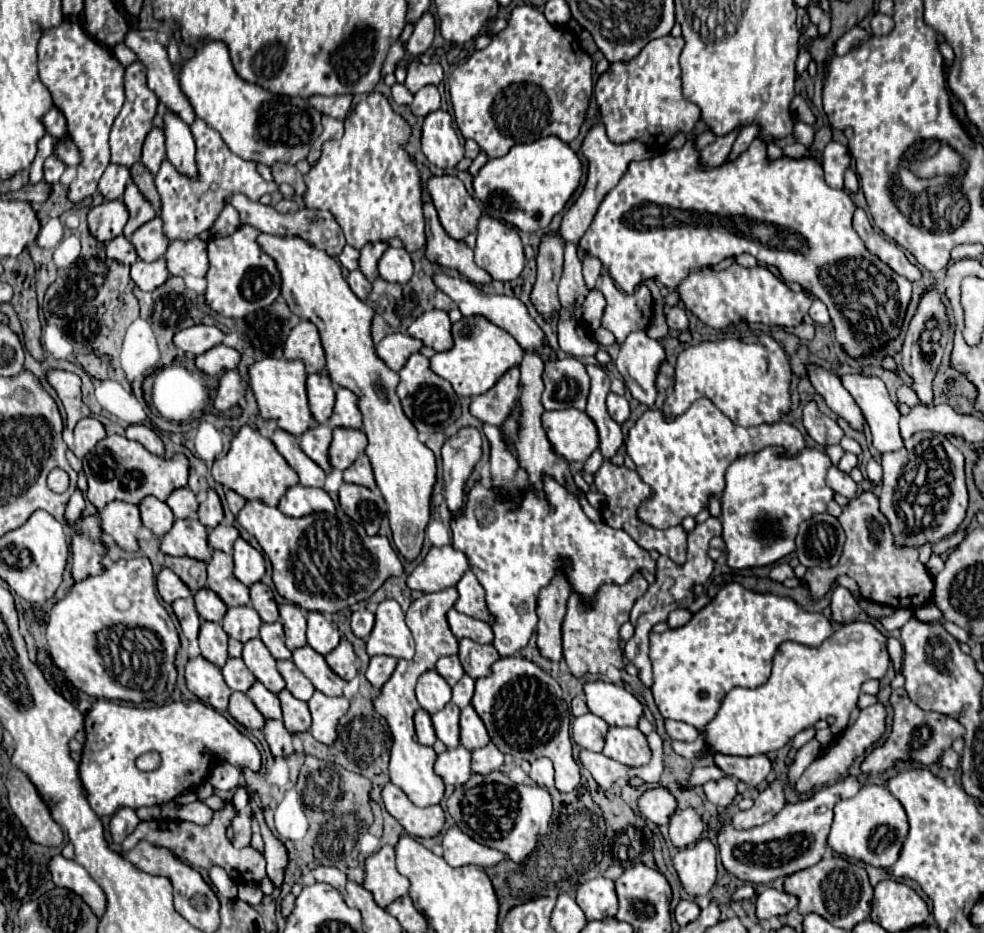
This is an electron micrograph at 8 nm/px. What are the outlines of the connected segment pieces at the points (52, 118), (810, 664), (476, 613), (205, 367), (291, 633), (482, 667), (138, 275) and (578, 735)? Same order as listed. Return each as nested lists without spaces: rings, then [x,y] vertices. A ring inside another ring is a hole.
[[[52,107],[52,109],[42,117],[42,125],[46,127],[48,135],[52,135],[52,137],[62,137],[62,135],[66,135],[66,119],[62,117],[62,113],[60,113],[56,107]]]
[[[854,621],[848,625],[842,625],[832,637],[828,637],[820,647],[804,647],[800,643],[786,641],[778,647],[774,657],[774,667],[770,679],[756,687],[756,689],[744,689],[734,687],[726,693],[716,717],[706,723],[702,735],[704,735],[704,749],[702,757],[710,755],[736,755],[736,757],[754,757],[764,755],[770,751],[782,749],[796,733],[814,727],[816,721],[834,717],[836,719],[836,733],[840,733],[848,725],[850,711],[858,705],[860,685],[868,679],[880,679],[884,677],[886,669],[890,665],[890,657],[886,651],[886,637],[870,623]]]
[[[466,571],[462,575],[456,589],[458,589],[460,597],[454,603],[454,609],[458,613],[470,615],[470,617],[476,617],[482,621],[490,621],[490,613],[486,609],[486,599],[484,599],[484,589],[472,571]]]
[[[216,345],[212,349],[208,349],[206,353],[196,357],[196,367],[200,371],[204,371],[210,377],[222,377],[222,373],[236,369],[236,365],[240,363],[240,353],[232,347],[224,347],[224,345]]]
[[[280,605],[280,623],[284,625],[286,647],[296,649],[306,645],[306,615],[298,605]]]
[[[462,639],[460,641],[458,657],[462,661],[464,671],[474,679],[488,675],[492,663],[500,659],[498,651],[492,645],[480,645],[472,639]]]
[[[138,259],[130,269],[130,277],[136,283],[136,287],[140,287],[142,291],[152,291],[168,279],[166,261],[158,259],[154,263],[146,263],[146,261]]]
[[[594,713],[576,717],[572,723],[572,739],[576,741],[576,745],[588,751],[602,751],[606,733],[608,733],[606,721]]]

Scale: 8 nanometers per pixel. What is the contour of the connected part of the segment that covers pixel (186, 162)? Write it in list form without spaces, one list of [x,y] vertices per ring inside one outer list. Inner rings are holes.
[[[172,111],[164,115],[164,135],[166,135],[166,155],[168,161],[180,171],[190,177],[196,177],[196,145],[190,133],[190,127]]]

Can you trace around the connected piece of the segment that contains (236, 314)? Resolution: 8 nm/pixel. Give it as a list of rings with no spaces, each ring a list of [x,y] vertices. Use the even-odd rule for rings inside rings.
[[[242,225],[236,233],[228,235],[228,237],[212,237],[208,241],[208,273],[206,273],[206,293],[204,293],[204,303],[224,315],[224,317],[232,317],[232,319],[240,319],[246,317],[258,309],[270,307],[278,295],[280,295],[280,273],[276,267],[276,261],[266,255],[262,251],[262,247],[258,245],[258,235],[260,231],[250,227],[250,225]]]

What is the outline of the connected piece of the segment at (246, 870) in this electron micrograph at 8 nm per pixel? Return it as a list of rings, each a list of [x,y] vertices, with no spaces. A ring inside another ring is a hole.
[[[226,803],[226,809],[216,811],[212,821],[208,825],[194,825],[188,821],[176,821],[172,823],[172,829],[164,829],[162,821],[142,821],[132,835],[128,835],[122,841],[122,849],[130,851],[140,841],[148,841],[156,847],[166,847],[170,853],[174,853],[180,861],[198,867],[198,869],[210,869],[212,865],[220,865],[234,883],[260,883],[266,877],[266,861],[264,855],[256,849],[236,849],[230,839],[226,837],[226,827],[230,825],[234,817],[232,803]]]

